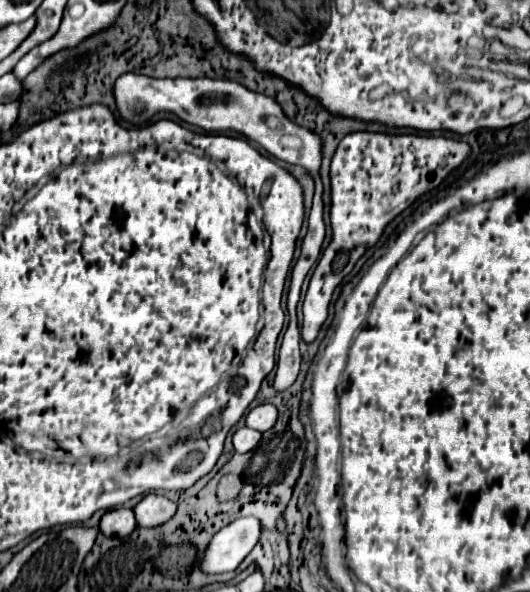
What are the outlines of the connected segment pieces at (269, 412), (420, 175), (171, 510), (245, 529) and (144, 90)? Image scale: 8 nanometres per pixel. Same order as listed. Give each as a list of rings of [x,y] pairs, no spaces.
[[[260,404],[246,414],[246,426],[260,432],[274,428],[276,420],[278,420],[278,410],[274,404]]]
[[[352,132],[348,134],[334,158],[330,168],[332,180],[332,242],[324,250],[304,298],[304,322],[302,322],[302,340],[306,344],[314,342],[322,324],[328,318],[328,306],[336,286],[352,272],[366,248],[374,246],[384,228],[404,212],[414,200],[432,188],[456,170],[468,156],[470,144],[444,138],[444,136],[386,136],[374,132]]]
[[[146,494],[142,502],[134,506],[134,514],[138,520],[138,526],[142,528],[152,528],[152,526],[162,526],[176,514],[176,502],[168,500],[166,496],[160,494]]]
[[[252,516],[238,518],[224,526],[200,558],[200,570],[206,574],[234,572],[260,540],[260,530],[260,520]]]
[[[122,74],[114,84],[118,114],[134,126],[144,124],[156,112],[174,112],[180,120],[194,124],[206,132],[236,130],[246,138],[264,146],[274,158],[288,164],[304,166],[318,182],[322,164],[322,138],[308,128],[296,126],[280,108],[280,104],[264,94],[252,92],[232,80],[214,78],[146,78],[140,74]]]

